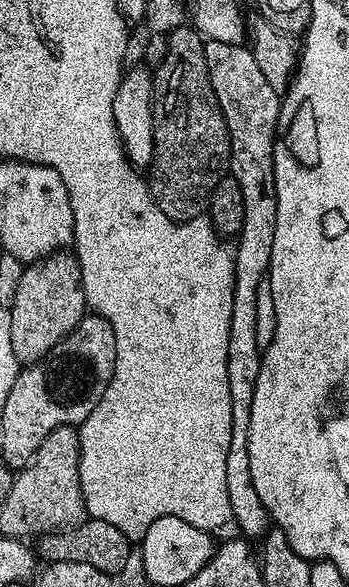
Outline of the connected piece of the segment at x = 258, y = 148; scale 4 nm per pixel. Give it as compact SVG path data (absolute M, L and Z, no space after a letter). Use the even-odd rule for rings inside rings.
M208 40L204 43L206 52L206 68L210 72L210 84L214 88L214 96L218 96L218 104L222 108L222 116L226 120L226 128L230 136L232 155L228 158L228 170L234 180L238 180L238 188L242 188L242 228L234 238L234 257L236 272L234 274L234 300L230 308L230 340L226 340L226 380L230 380L230 412L231 438L230 449L226 458L226 486L230 499L231 519L237 524L237 530L245 539L261 541L268 533L272 521L268 510L258 497L250 475L249 430L250 408L254 400L254 384L258 384L258 368L262 353L262 339L259 335L262 325L262 287L266 282L270 252L274 248L274 224L278 224L278 196L274 184L274 144L276 129L280 115L281 95L270 88L264 73L254 61L251 49L244 44L226 44L222 40Z

